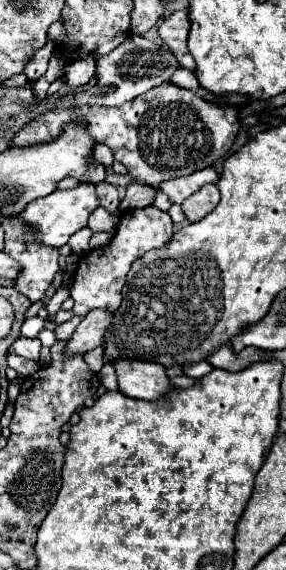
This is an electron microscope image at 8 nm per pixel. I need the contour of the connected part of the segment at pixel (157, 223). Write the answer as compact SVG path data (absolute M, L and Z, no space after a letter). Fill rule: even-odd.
M155 205L127 211L121 217L121 223L119 223L111 243L107 247L95 249L95 251L91 251L79 259L79 265L77 265L77 271L73 275L73 283L69 289L71 297L75 301L73 313L83 317L93 309L117 311L117 307L121 303L121 289L125 285L127 271L133 265L133 261L151 249L163 247L171 239L171 235L173 235L171 217L165 211L157 209Z

